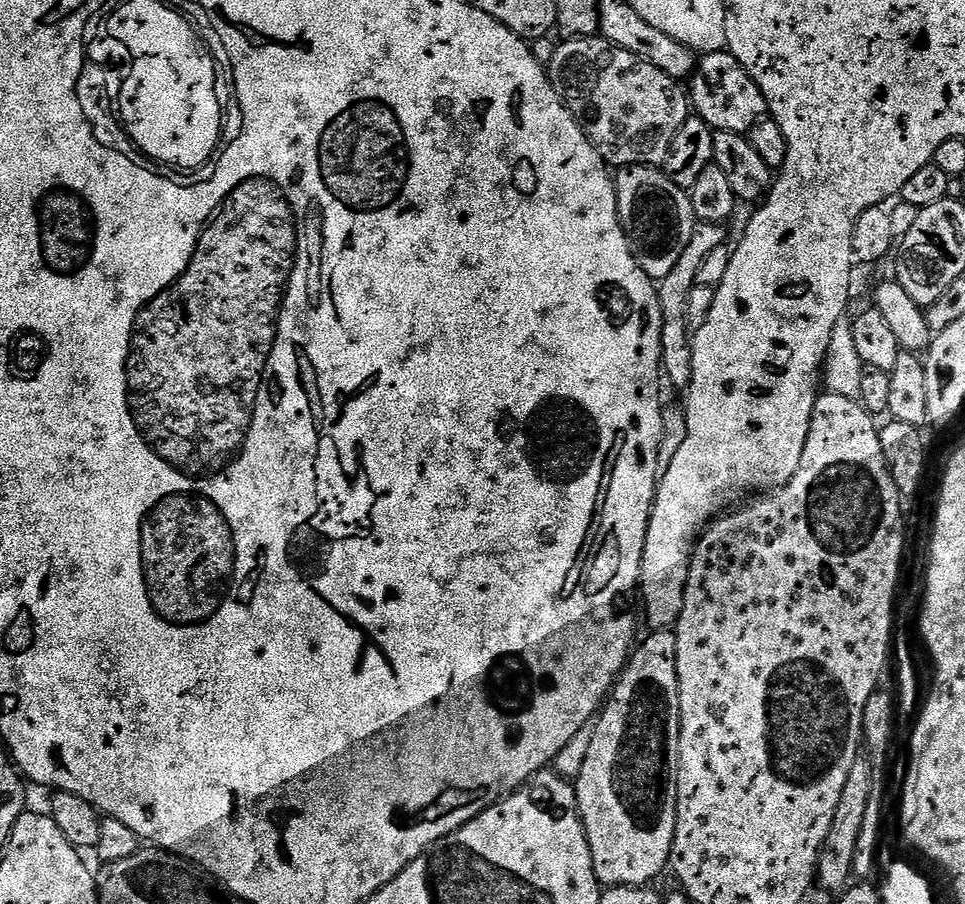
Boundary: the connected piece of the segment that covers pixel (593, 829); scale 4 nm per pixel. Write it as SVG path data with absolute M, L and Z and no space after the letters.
M652 630L644 641L635 645L629 655L623 672L620 673L598 719L595 721L594 738L587 751L582 770L574 780L576 805L580 811L580 820L584 824L584 833L590 846L594 874L601 885L608 888L642 888L651 885L652 879L660 871L669 867L672 859L672 843L676 829L676 803L678 802L678 742L680 741L680 703L678 702L678 674L676 673L676 633L672 630Z

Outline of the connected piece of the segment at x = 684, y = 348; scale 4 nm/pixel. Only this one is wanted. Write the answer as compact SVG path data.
M698 222L694 226L694 234L690 234L690 242L686 242L686 250L682 250L682 258L678 258L674 270L659 281L660 305L662 306L662 354L660 363L663 375L680 390L687 389L692 383L692 338L693 333L688 326L688 303L693 288L697 287L698 270L702 270L702 262L706 262L711 252L725 247L724 224L705 224Z

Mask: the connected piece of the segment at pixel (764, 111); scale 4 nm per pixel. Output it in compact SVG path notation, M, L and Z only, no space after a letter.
M727 50L709 52L699 57L698 67L690 77L686 92L690 97L691 111L700 116L702 122L709 124L715 133L729 132L730 134L743 136L751 132L755 124L759 124L761 120L769 115L768 103L762 94L762 90L758 90L758 82L754 82L754 78L750 78L750 74L740 65L738 58L734 58L731 52Z

